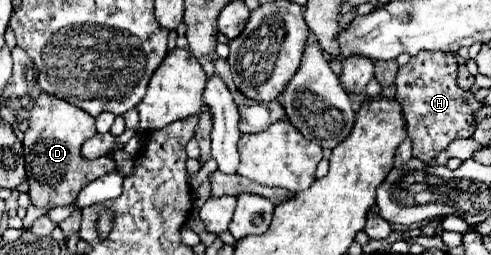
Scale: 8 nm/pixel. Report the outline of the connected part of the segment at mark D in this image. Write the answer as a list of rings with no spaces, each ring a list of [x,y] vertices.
[[[40,94],[38,100],[34,102],[34,108],[32,108],[32,114],[30,114],[30,128],[24,132],[24,162],[26,162],[26,176],[28,176],[28,184],[30,184],[30,200],[32,200],[32,206],[36,208],[56,208],[56,206],[72,206],[80,194],[80,190],[104,176],[104,174],[110,174],[116,170],[116,162],[112,156],[100,156],[100,158],[84,158],[82,156],[82,144],[84,140],[96,136],[96,124],[94,124],[94,118],[90,118],[90,115],[80,108],[56,98],[56,96],[48,96],[48,94]]]

